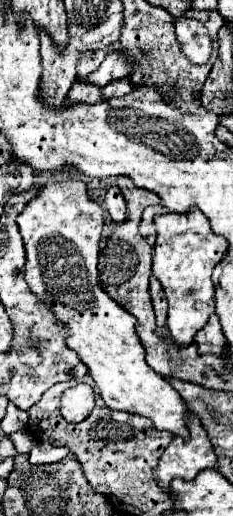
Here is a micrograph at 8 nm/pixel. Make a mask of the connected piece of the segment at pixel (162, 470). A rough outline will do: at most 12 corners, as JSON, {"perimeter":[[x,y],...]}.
{"perimeter":[[196,415],[188,441],[174,437],[152,471],[170,497],[172,479],[190,481],[216,467]]}

